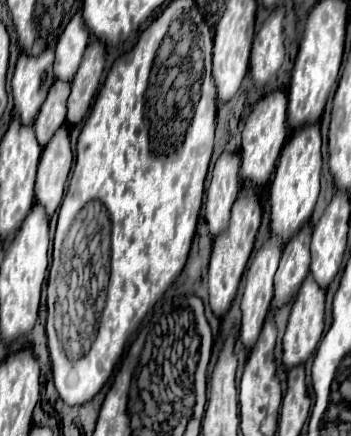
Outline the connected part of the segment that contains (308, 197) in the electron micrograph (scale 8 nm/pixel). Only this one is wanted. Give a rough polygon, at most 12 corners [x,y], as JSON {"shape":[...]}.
{"shape":[[295,131],[271,181],[271,231],[285,245],[321,189],[321,131]]}

